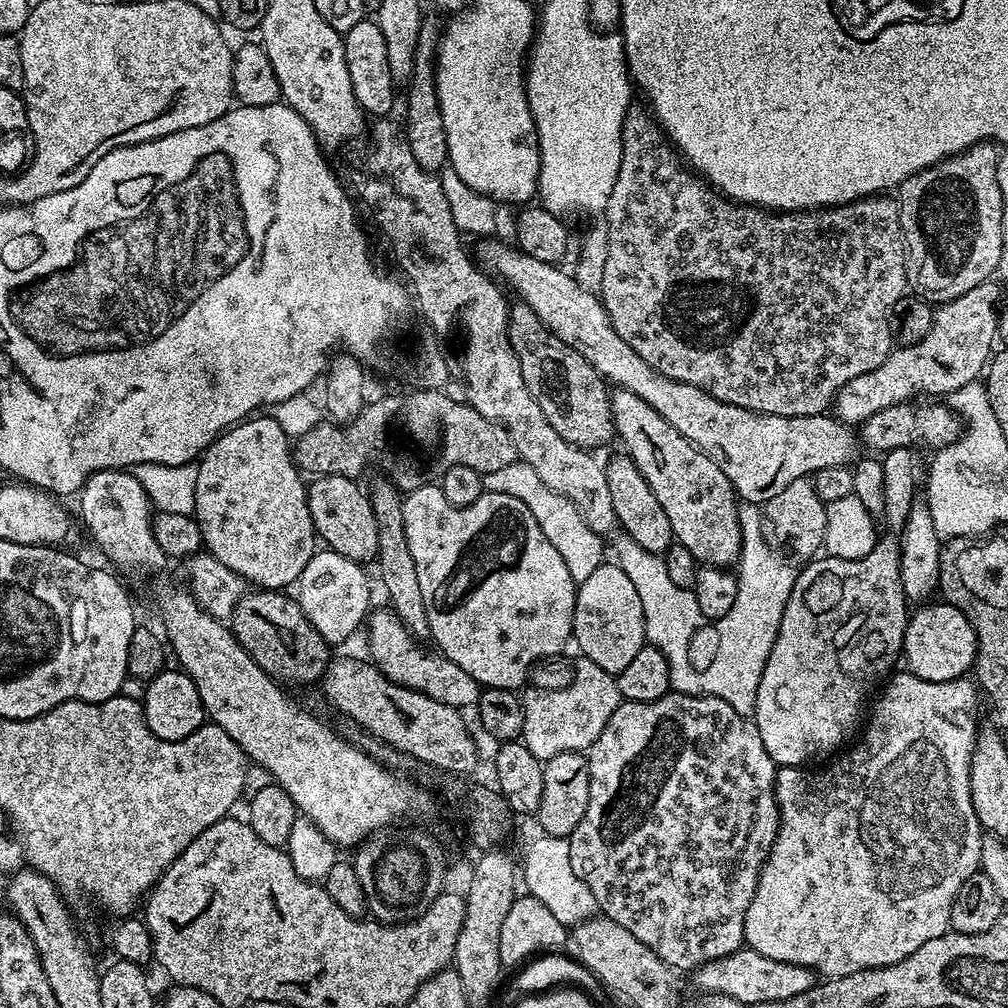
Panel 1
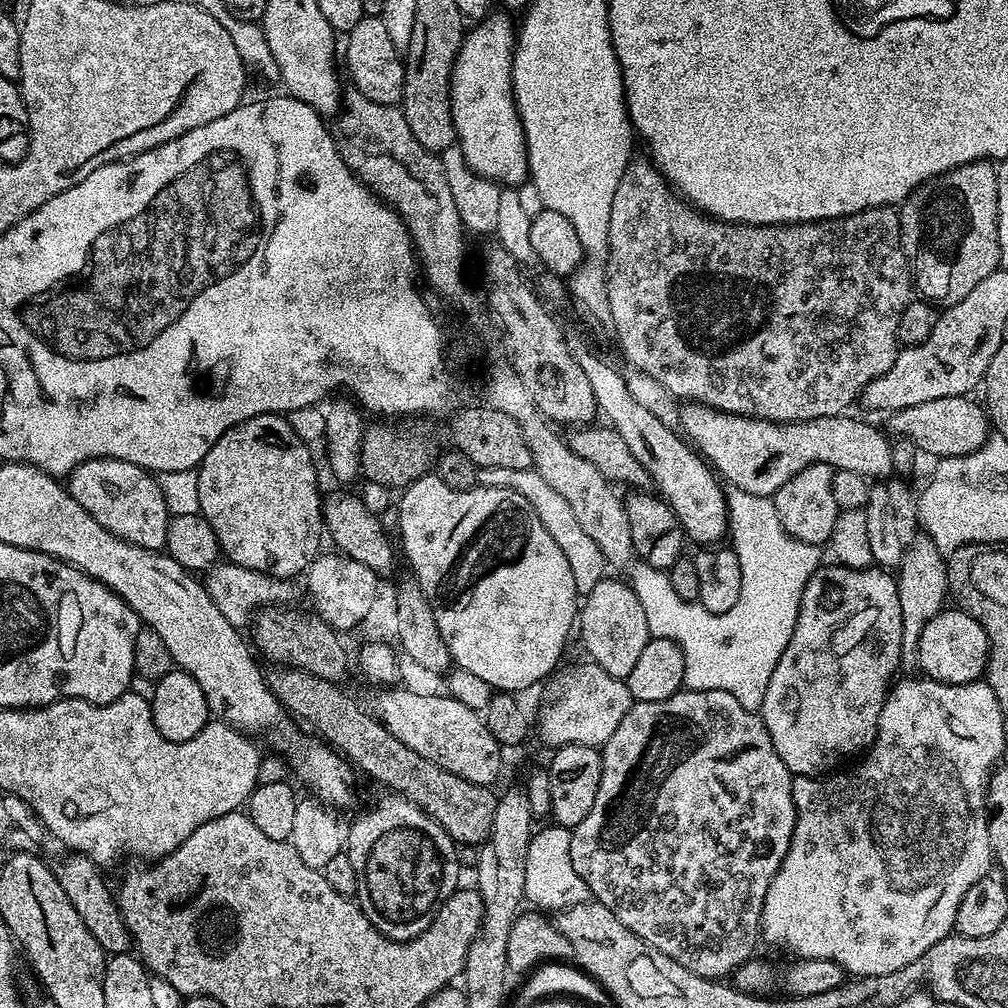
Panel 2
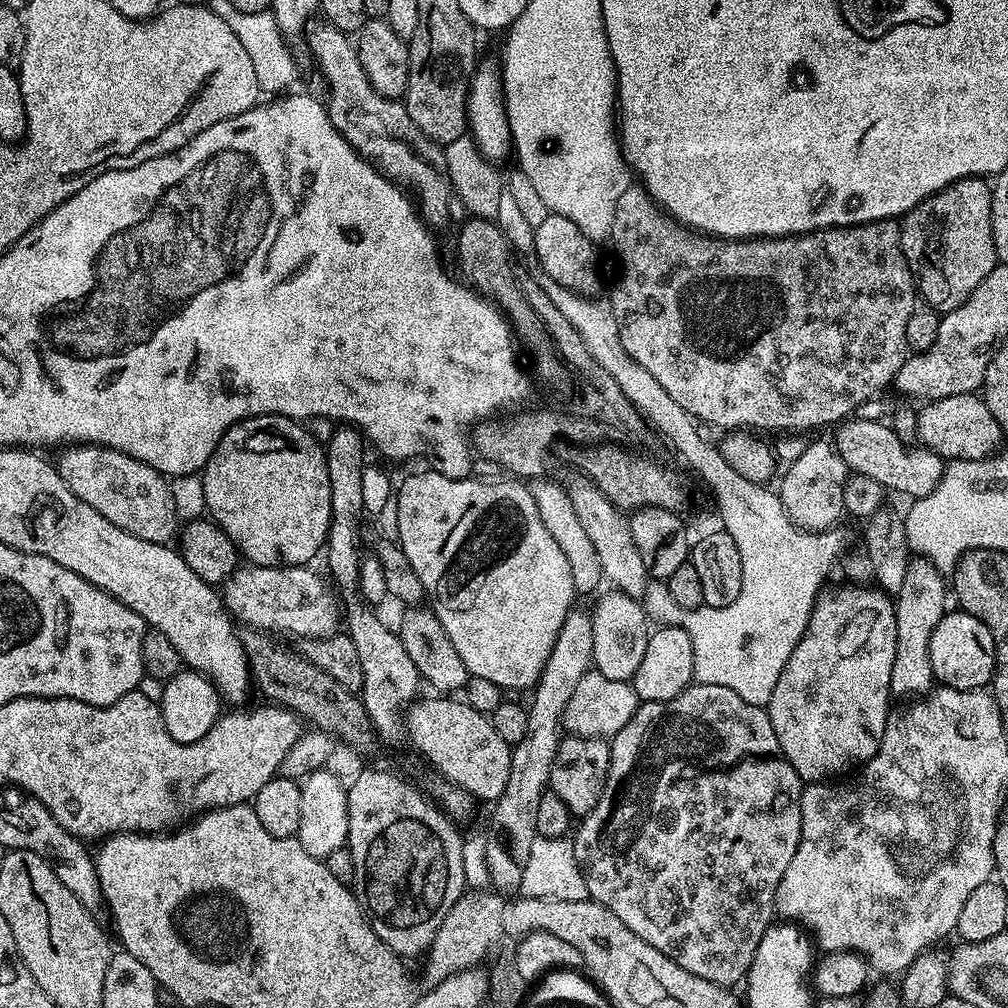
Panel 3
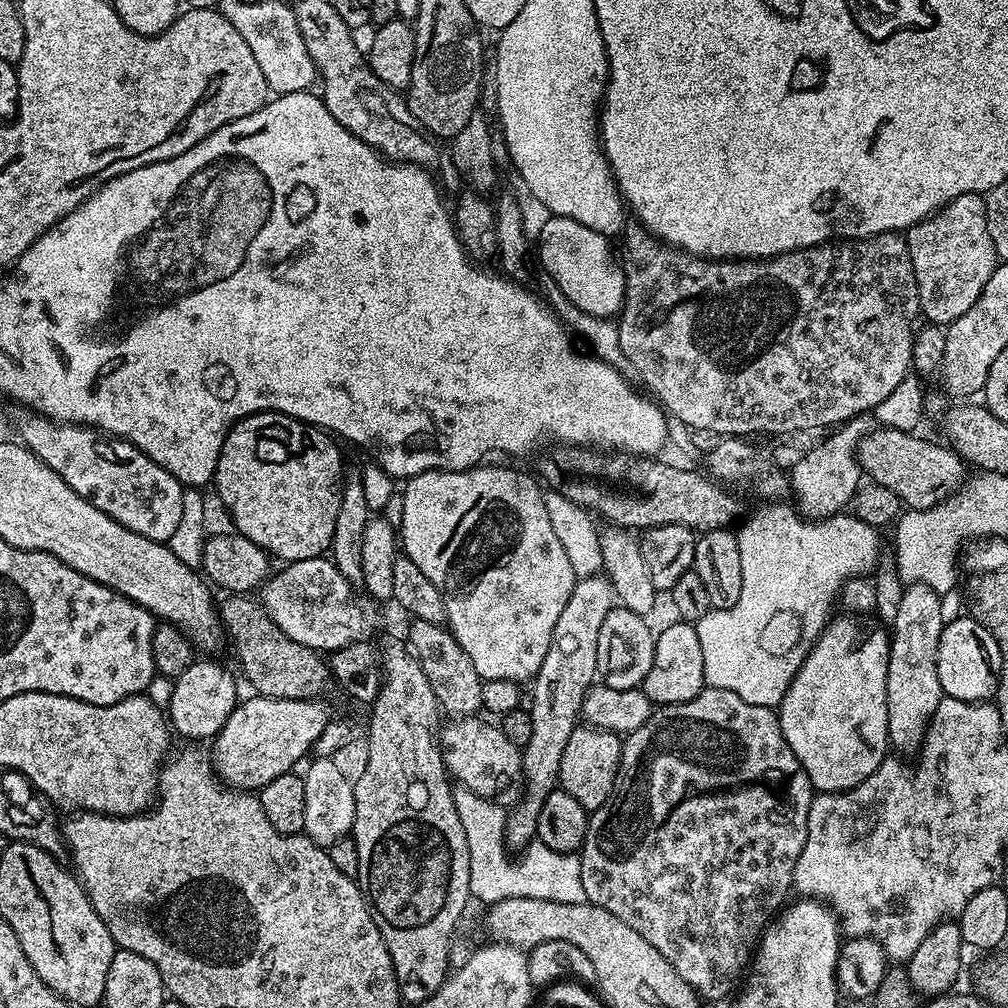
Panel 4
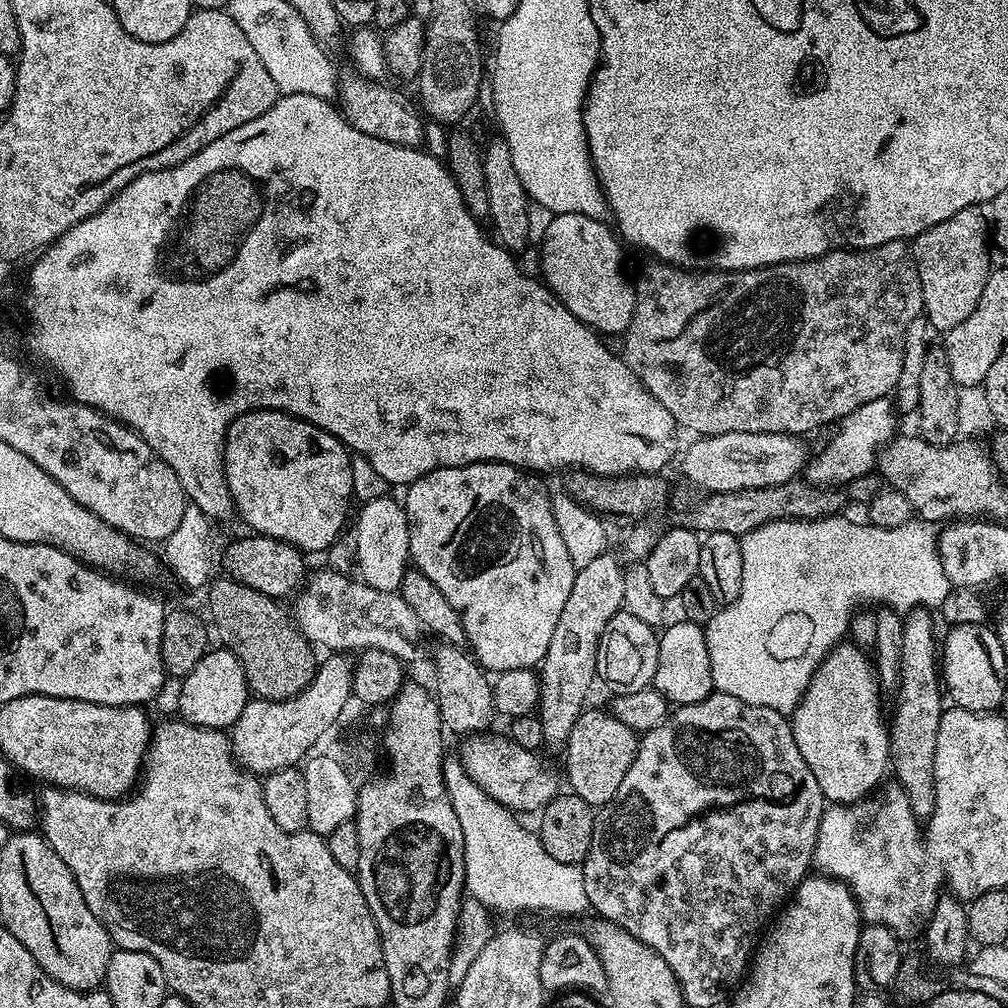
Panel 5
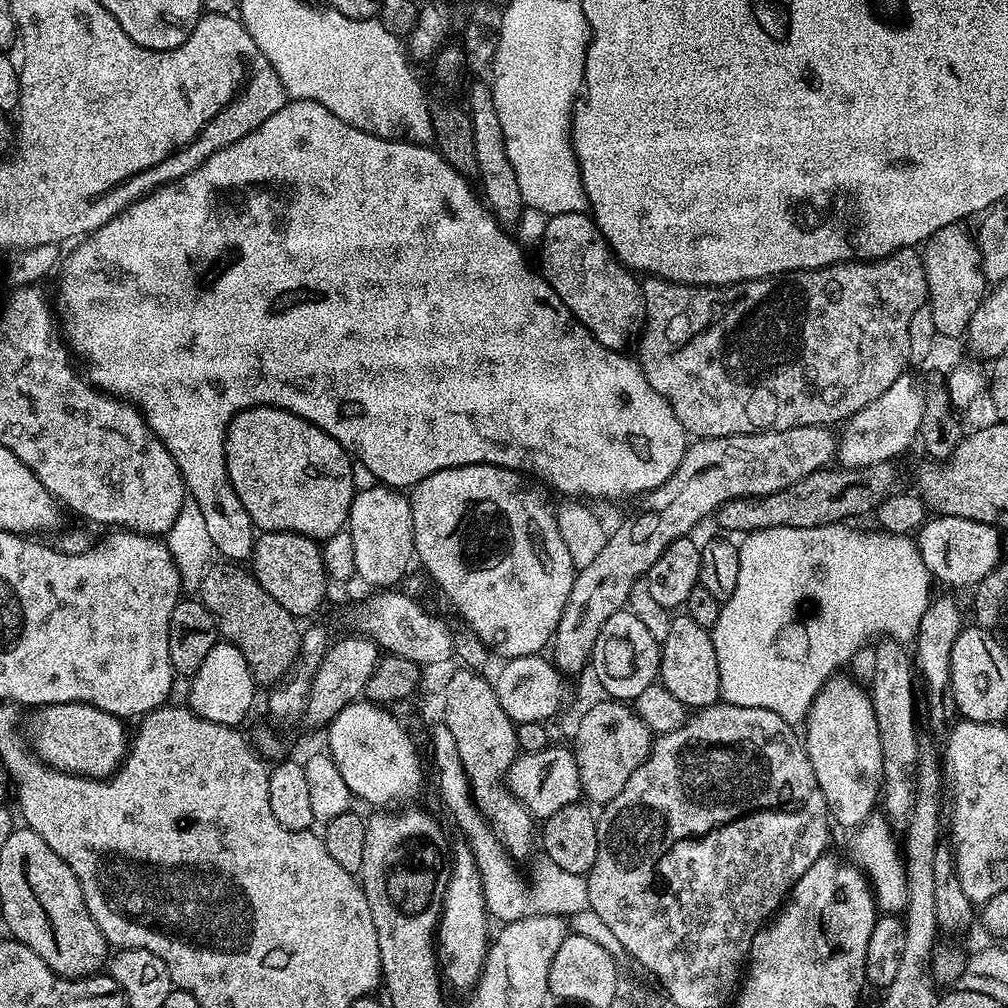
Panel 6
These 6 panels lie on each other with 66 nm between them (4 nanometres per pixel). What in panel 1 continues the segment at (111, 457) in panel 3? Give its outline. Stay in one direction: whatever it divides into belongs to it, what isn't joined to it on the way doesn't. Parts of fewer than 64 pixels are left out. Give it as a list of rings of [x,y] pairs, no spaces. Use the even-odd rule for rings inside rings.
[[[103,468],[101,472],[93,472],[80,487],[79,500],[80,516],[84,519],[93,542],[117,564],[117,569],[129,568],[132,572],[163,570],[166,557],[162,546],[158,546],[154,539],[152,501],[131,471]]]

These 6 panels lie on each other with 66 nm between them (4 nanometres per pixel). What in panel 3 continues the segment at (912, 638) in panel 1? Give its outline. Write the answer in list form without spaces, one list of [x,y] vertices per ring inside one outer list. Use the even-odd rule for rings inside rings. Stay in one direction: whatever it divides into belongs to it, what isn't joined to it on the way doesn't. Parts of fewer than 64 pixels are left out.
[[[963,610],[945,611],[944,617],[934,626],[934,634],[930,634],[930,666],[932,675],[941,685],[958,690],[980,690],[991,685],[992,675],[996,672],[996,647],[990,630],[978,618]]]

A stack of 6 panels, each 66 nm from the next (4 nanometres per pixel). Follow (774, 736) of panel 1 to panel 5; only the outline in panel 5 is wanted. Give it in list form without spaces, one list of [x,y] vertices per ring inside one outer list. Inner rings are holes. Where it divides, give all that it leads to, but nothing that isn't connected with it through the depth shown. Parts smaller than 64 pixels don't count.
[[[841,642],[818,666],[803,698],[791,712],[798,754],[806,758],[810,774],[822,786],[825,801],[853,804],[881,787],[884,771],[890,768],[890,728],[885,717],[880,717],[880,695],[873,661],[854,643]]]

